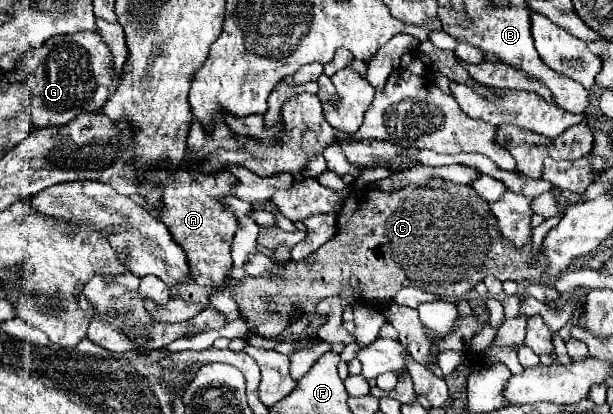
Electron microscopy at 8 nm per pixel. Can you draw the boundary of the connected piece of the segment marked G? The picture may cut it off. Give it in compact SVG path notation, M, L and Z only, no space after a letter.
M79 31L75 35L57 35L45 43L45 57L41 71L35 73L31 119L35 129L47 125L65 125L83 111L99 111L107 99L117 91L113 81L111 51L101 39L99 31Z

